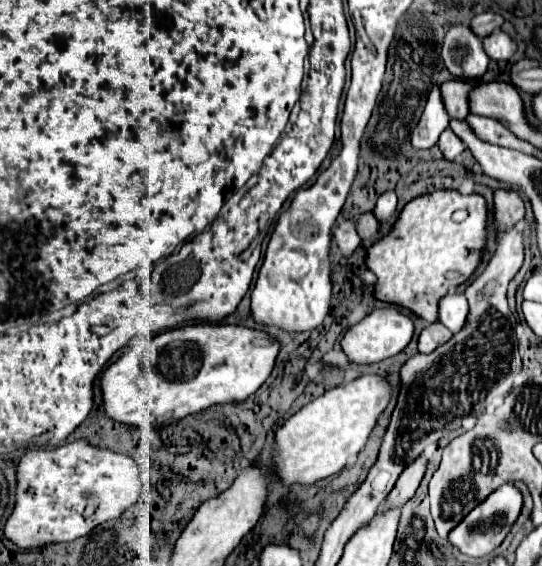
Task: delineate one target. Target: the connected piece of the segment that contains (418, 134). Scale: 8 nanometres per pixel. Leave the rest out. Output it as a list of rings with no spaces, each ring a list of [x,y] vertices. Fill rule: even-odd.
[[[433,86],[427,106],[423,110],[423,116],[411,136],[413,148],[431,148],[447,126],[449,126],[449,114],[447,114],[443,98],[441,98],[441,88]]]

